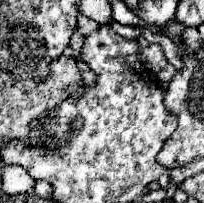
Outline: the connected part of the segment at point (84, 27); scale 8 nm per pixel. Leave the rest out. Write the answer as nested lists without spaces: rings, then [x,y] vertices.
[[[78,16],[77,18],[77,27],[79,26],[79,31],[85,37],[97,31],[100,28],[100,25],[96,24],[93,20],[87,19],[84,16]]]

